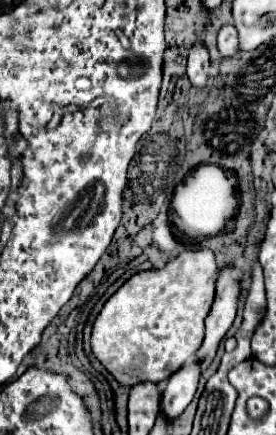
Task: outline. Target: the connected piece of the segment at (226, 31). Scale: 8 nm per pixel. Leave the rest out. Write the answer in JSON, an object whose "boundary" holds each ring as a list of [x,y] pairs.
{"boundary":[[[224,25],[218,33],[218,51],[222,57],[232,57],[238,53],[238,33],[234,25]]]}

